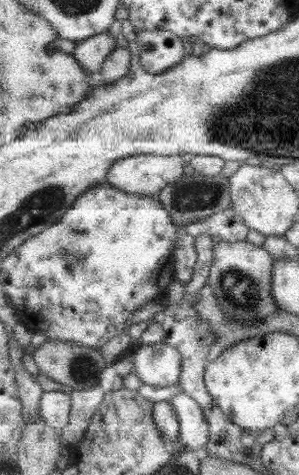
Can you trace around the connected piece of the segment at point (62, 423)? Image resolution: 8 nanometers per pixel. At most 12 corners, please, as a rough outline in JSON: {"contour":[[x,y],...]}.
{"contour":[[44,391],[39,414],[57,430],[69,425],[72,394]]}

